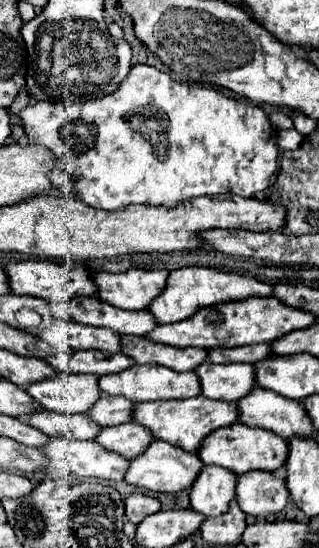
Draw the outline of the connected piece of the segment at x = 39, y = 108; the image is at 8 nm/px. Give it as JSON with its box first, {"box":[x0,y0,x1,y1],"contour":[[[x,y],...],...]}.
{"box":[20,64,278,210],"contour":[[[136,64],[132,66],[132,72],[128,74],[128,80],[120,84],[120,88],[112,96],[104,96],[104,100],[92,100],[84,104],[52,104],[52,102],[34,102],[20,112],[20,118],[24,122],[24,132],[30,140],[30,144],[42,144],[50,148],[56,158],[58,166],[54,166],[54,172],[50,172],[50,180],[54,186],[58,186],[62,192],[84,200],[88,206],[102,208],[102,210],[120,210],[130,204],[148,204],[148,206],[166,206],[176,208],[188,198],[196,196],[216,196],[216,194],[240,194],[240,196],[254,196],[256,192],[262,192],[270,186],[270,176],[278,170],[278,146],[276,146],[276,132],[270,124],[268,114],[252,106],[244,100],[234,100],[204,84],[178,82],[170,74],[156,70],[154,66]]]}

